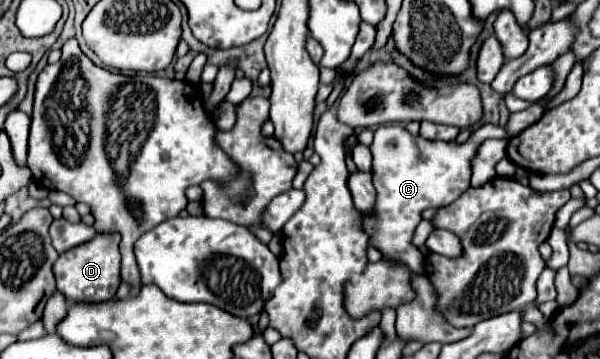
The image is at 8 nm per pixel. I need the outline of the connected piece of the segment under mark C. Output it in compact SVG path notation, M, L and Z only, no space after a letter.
M482 124L464 144L422 140L412 136L404 126L380 126L372 140L372 182L376 188L374 214L362 214L362 230L370 236L370 246L380 254L402 260L412 272L426 274L424 256L412 244L414 230L422 220L426 208L442 208L452 204L470 186L472 160L478 148L488 138L504 138L506 130L496 124Z

